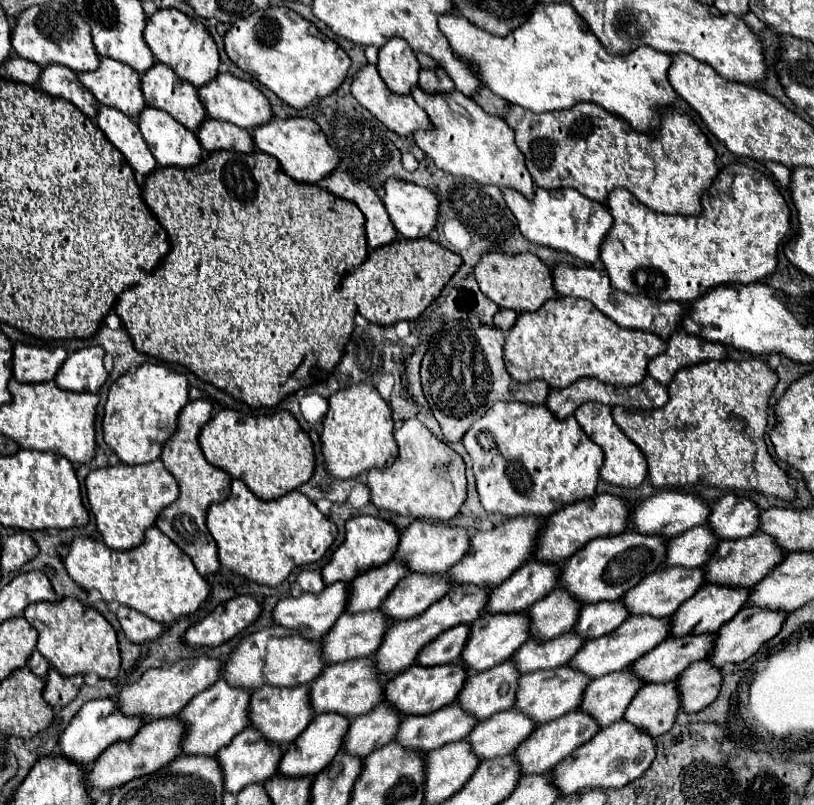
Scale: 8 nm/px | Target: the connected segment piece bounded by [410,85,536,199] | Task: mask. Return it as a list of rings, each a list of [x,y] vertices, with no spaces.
[[[416,85],[410,95],[428,113],[432,123],[432,129],[414,131],[412,137],[416,145],[432,157],[438,169],[460,177],[470,177],[484,185],[496,185],[500,189],[516,187],[516,191],[524,193],[528,199],[534,195],[536,187],[526,169],[524,157],[514,143],[514,131],[500,117],[488,115],[482,107],[476,107],[470,97],[456,89],[452,93],[426,93]]]

